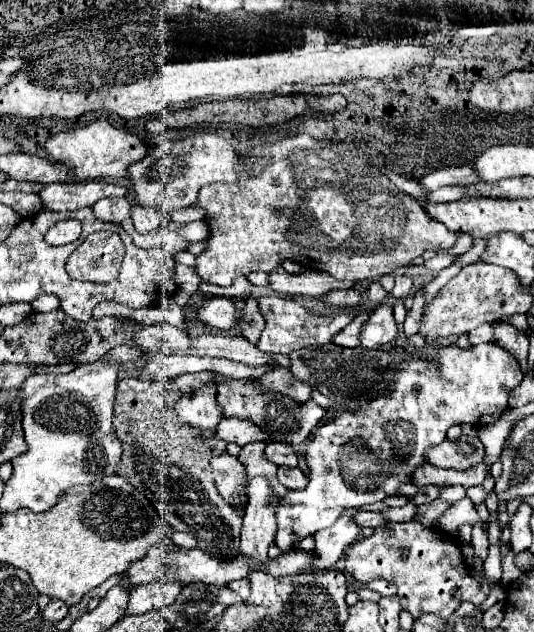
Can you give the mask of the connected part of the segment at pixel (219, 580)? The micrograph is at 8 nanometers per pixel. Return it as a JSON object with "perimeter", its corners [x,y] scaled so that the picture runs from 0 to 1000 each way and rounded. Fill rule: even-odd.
{"perimeter":[[[285,866],[270,884],[262,888],[251,888],[243,891],[243,897],[228,907],[228,916],[225,916],[225,929],[228,932],[251,932],[258,926],[277,926],[300,913],[315,913],[318,919],[337,919],[345,926],[356,926],[356,922],[390,922],[390,926],[427,926],[431,919],[438,916],[453,916],[453,913],[464,913],[464,903],[468,903],[468,888],[461,888],[457,881],[438,881],[438,888],[412,888],[404,881],[397,881],[393,875],[363,866],[363,869],[341,869],[333,866],[330,872],[322,875],[307,875],[303,866]]]}

